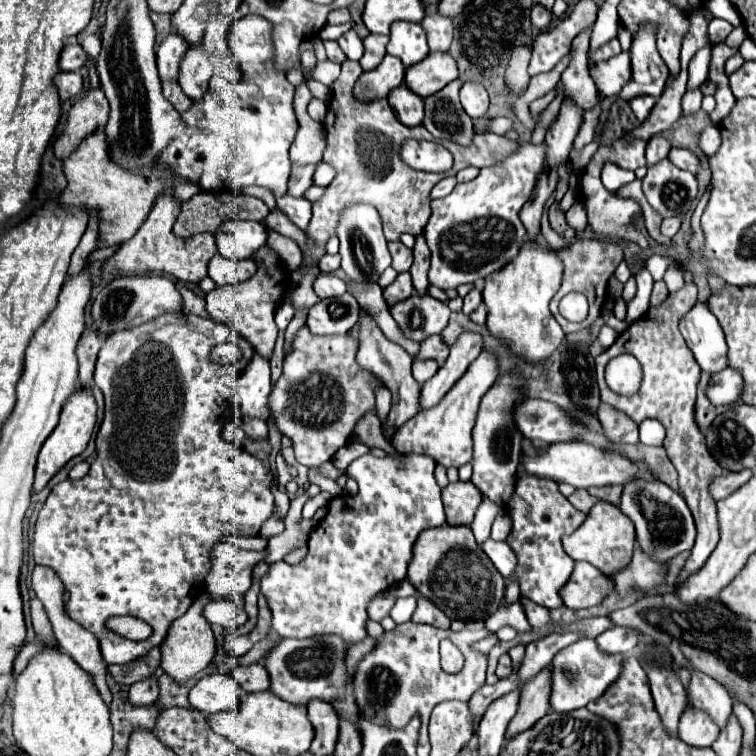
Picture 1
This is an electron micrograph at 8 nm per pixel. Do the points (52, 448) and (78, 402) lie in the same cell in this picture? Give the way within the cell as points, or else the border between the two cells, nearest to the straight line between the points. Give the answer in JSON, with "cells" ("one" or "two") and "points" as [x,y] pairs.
{"cells":"one","points":[[69,427]]}

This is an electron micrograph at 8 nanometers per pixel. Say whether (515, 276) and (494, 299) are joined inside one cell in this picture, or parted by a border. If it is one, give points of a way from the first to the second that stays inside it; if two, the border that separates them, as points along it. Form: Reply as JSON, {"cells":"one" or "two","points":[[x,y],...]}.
{"cells":"one","points":[[504,289]]}

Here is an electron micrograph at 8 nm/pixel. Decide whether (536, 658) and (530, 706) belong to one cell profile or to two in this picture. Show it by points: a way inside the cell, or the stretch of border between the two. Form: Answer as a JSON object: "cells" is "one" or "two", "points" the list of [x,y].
{"cells":"two","points":[[522,684],[526,683],[532,676],[538,675],[539,671],[542,671],[548,664],[552,664]]}

